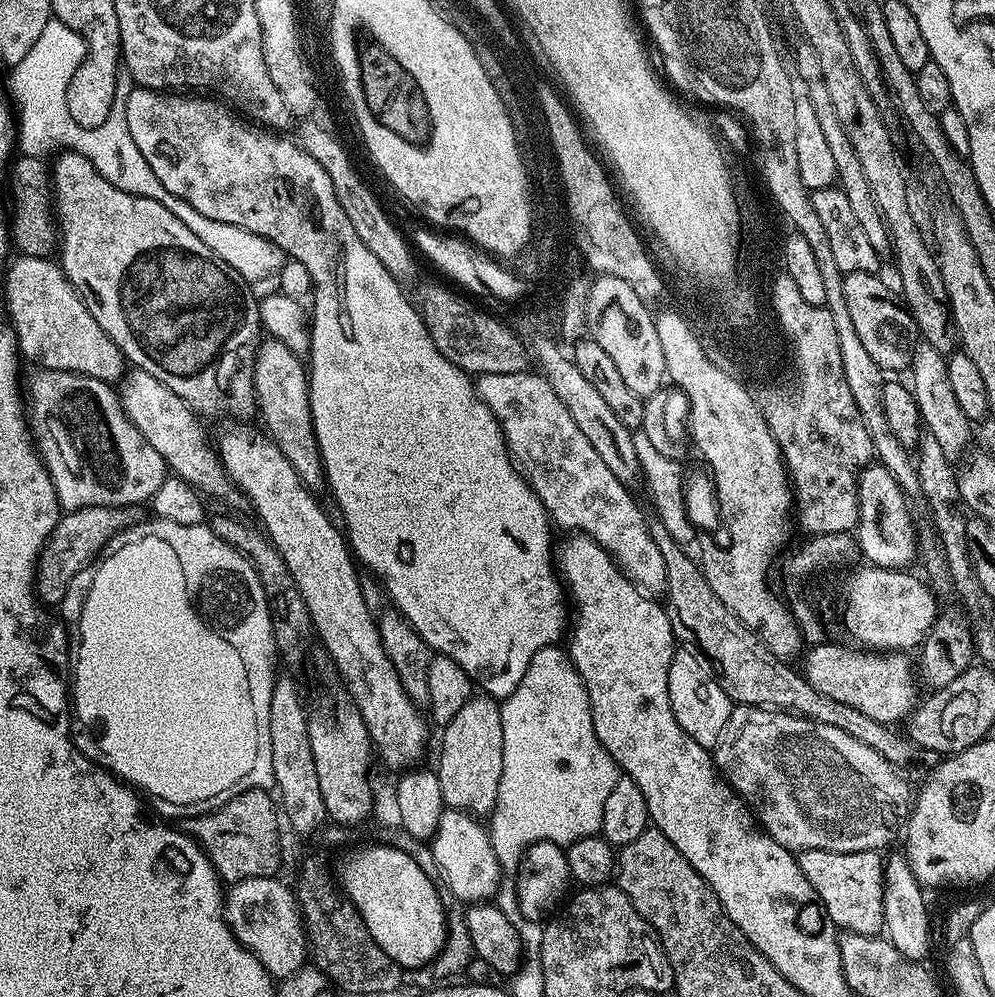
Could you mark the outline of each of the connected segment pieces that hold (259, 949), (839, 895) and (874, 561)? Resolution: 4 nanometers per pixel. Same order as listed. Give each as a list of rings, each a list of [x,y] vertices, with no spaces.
[[[263,876],[235,881],[226,892],[224,917],[237,940],[256,955],[269,976],[287,978],[305,967],[307,960],[304,959],[310,956],[310,941],[300,915],[300,901],[280,878]]]
[[[806,850],[799,853],[798,859],[806,882],[814,886],[824,911],[837,929],[867,936],[877,935],[883,929],[885,861],[880,852]]]
[[[872,462],[860,477],[860,523],[854,529],[858,552],[865,556],[873,568],[904,570],[912,559],[917,559],[917,525],[912,525],[908,513],[910,501],[899,488],[886,466]]]

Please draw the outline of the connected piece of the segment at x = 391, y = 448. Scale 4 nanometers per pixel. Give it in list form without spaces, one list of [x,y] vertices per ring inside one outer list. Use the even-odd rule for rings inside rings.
[[[133,87],[128,101],[124,104],[123,123],[130,130],[130,138],[134,138],[134,146],[142,150],[142,158],[150,162],[150,170],[158,174],[158,182],[166,186],[170,194],[190,202],[198,214],[206,214],[206,218],[214,218],[222,222],[230,222],[234,226],[242,226],[254,234],[264,236],[316,236],[316,244],[304,244],[300,252],[304,252],[304,265],[310,270],[312,283],[315,285],[314,297],[321,308],[311,309],[310,335],[308,338],[308,355],[306,357],[308,373],[308,397],[310,398],[310,414],[316,441],[320,447],[320,457],[324,463],[324,479],[327,491],[332,491],[336,504],[340,507],[340,516],[344,519],[343,531],[346,533],[348,547],[355,559],[380,576],[388,596],[392,599],[391,607],[403,616],[412,629],[426,641],[433,653],[449,656],[471,678],[477,689],[503,702],[520,684],[520,677],[530,666],[530,658],[538,650],[555,645],[560,635],[565,635],[570,624],[570,608],[566,603],[566,588],[558,575],[554,563],[554,544],[552,548],[553,525],[550,523],[548,511],[534,494],[534,490],[524,479],[519,468],[512,462],[508,453],[508,443],[504,440],[504,432],[500,423],[494,418],[492,411],[480,400],[476,393],[473,377],[462,371],[454,362],[442,358],[437,346],[431,340],[427,326],[418,311],[417,305],[404,297],[401,281],[389,274],[386,267],[368,252],[365,243],[360,242],[358,234],[350,218],[346,218],[346,210],[338,202],[334,194],[334,186],[330,182],[330,174],[322,170],[306,150],[300,148],[295,139],[283,140],[283,135],[273,134],[260,126],[249,126],[239,115],[233,114],[223,103],[212,98],[201,98],[199,95],[178,94],[175,100],[164,100],[167,91],[151,88]],[[336,236],[342,237],[343,246],[336,248]],[[328,248],[336,248],[336,260],[332,256],[320,256],[320,252],[328,252]]]

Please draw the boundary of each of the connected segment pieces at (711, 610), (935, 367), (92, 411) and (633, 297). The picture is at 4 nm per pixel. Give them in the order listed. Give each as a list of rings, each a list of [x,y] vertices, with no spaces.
[[[653,519],[648,526],[650,538],[658,544],[662,552],[662,562],[666,566],[666,586],[664,592],[666,608],[673,621],[680,624],[693,636],[695,647],[703,652],[715,672],[722,690],[732,699],[733,705],[753,704],[759,708],[775,708],[785,712],[795,712],[797,716],[808,716],[818,722],[826,722],[826,726],[838,726],[838,730],[846,730],[850,738],[858,738],[878,754],[897,766],[912,764],[922,750],[907,735],[900,736],[893,725],[874,722],[874,718],[862,714],[862,710],[854,710],[854,706],[846,706],[844,702],[834,702],[826,698],[799,671],[787,668],[785,661],[774,655],[755,632],[750,631],[737,616],[710,590],[710,582],[704,577],[701,565],[687,556],[685,549],[670,536],[669,530],[658,519]]]
[[[923,342],[917,343],[912,350],[912,382],[910,389],[918,402],[920,418],[926,432],[934,436],[935,441],[942,446],[942,452],[949,458],[955,458],[964,448],[964,443],[972,436],[973,425],[962,414],[962,406],[954,399],[954,390],[950,390],[950,378],[946,378],[945,353],[934,350],[934,346]]]
[[[36,370],[32,376],[32,381],[26,384],[26,396],[32,399],[32,412],[30,408],[30,431],[33,441],[36,445],[37,452],[40,453],[40,461],[44,464],[44,469],[48,471],[50,482],[56,487],[56,502],[61,509],[71,510],[74,508],[93,508],[94,506],[106,506],[107,508],[123,508],[125,506],[140,506],[151,501],[152,495],[158,490],[158,486],[162,486],[165,476],[169,475],[170,469],[164,463],[162,454],[158,454],[158,450],[154,450],[154,446],[150,446],[150,442],[146,442],[146,438],[142,438],[142,434],[130,422],[128,415],[124,413],[124,408],[120,405],[119,395],[114,391],[113,385],[106,380],[98,378],[90,378],[86,374],[78,374],[77,372],[63,372],[62,370]]]
[[[597,275],[595,279],[589,283],[585,302],[587,335],[598,342],[602,350],[606,350],[607,356],[614,361],[618,374],[622,374],[626,386],[630,386],[634,394],[641,398],[650,397],[665,387],[668,374],[653,313],[648,313],[649,305],[638,298],[634,287],[621,277]]]

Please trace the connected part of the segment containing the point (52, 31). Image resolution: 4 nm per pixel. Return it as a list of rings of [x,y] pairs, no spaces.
[[[55,18],[46,22],[46,30],[38,42],[12,69],[10,100],[18,113],[18,140],[28,140],[32,148],[40,148],[45,154],[53,150],[68,150],[68,140],[48,140],[48,124],[70,124],[60,114],[62,92],[67,92],[75,72],[83,64],[88,48],[83,37]]]

